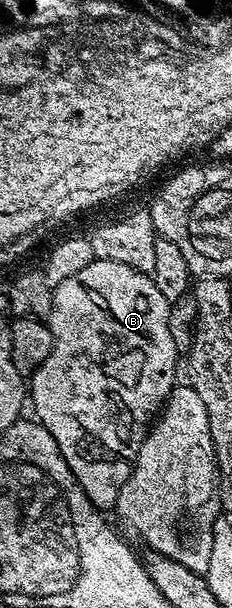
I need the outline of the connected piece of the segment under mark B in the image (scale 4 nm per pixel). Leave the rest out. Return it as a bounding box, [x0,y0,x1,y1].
[28,260,180,508]

